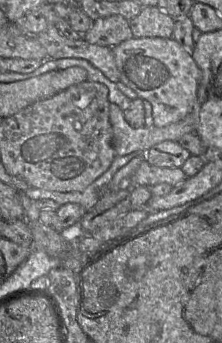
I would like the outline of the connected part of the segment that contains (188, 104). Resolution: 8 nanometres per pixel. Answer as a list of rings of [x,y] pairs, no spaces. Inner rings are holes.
[[[131,37],[112,47],[120,82],[130,87],[138,98],[152,105],[150,124],[163,127],[182,120],[193,111],[201,80],[201,70],[192,53],[174,38]]]

